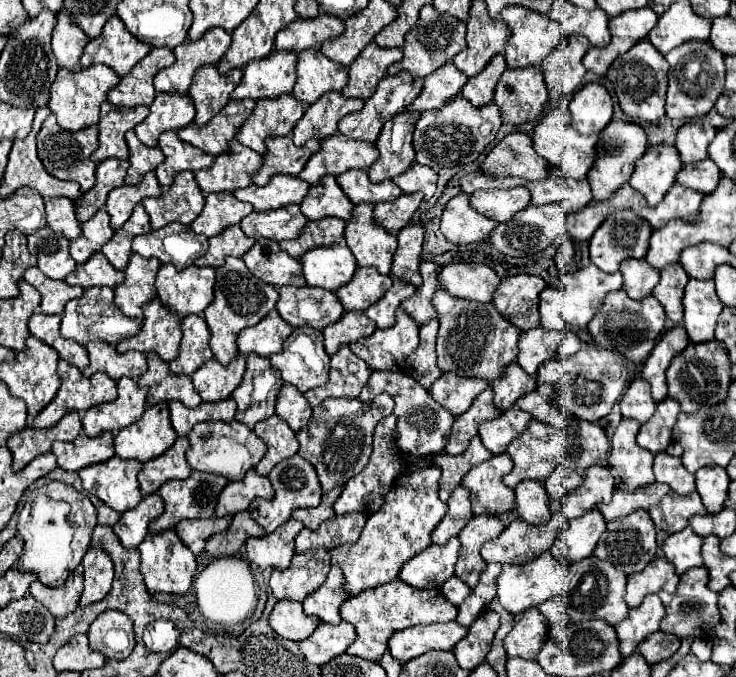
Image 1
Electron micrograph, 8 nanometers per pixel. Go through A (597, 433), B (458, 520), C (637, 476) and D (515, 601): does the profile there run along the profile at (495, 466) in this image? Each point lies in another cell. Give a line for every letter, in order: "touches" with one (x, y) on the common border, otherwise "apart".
A: touches (509, 472)
B: touches (469, 498)
C: apart
D: apart

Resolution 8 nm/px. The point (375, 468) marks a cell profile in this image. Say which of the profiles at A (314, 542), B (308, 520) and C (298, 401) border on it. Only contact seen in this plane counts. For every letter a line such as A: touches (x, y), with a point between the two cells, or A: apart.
A: touches (353, 511)
B: touches (335, 500)
C: apart

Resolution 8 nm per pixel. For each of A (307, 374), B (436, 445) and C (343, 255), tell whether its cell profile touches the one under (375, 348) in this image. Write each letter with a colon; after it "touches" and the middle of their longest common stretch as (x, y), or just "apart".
A: apart
B: touches (386, 370)
C: apart

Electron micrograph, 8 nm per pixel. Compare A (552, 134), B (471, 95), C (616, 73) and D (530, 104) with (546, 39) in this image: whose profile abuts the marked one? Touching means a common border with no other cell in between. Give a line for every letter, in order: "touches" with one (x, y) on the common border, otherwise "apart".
A: apart
B: touches (505, 60)
C: apart
D: touches (523, 66)

